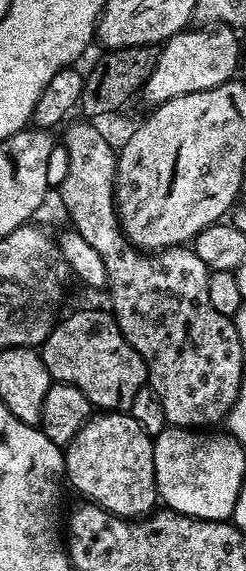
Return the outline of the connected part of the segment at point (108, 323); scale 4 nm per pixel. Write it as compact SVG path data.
M80 309L65 321L57 320L44 340L42 356L53 382L78 387L100 411L127 411L148 379L146 363L122 335L116 318L105 310Z

